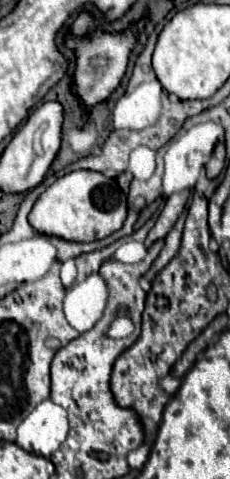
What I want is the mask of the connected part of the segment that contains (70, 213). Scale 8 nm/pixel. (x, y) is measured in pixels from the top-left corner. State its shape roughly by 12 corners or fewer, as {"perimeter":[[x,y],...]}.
{"perimeter":[[96,171],[56,179],[34,203],[34,231],[104,239],[126,219],[118,183]]}

